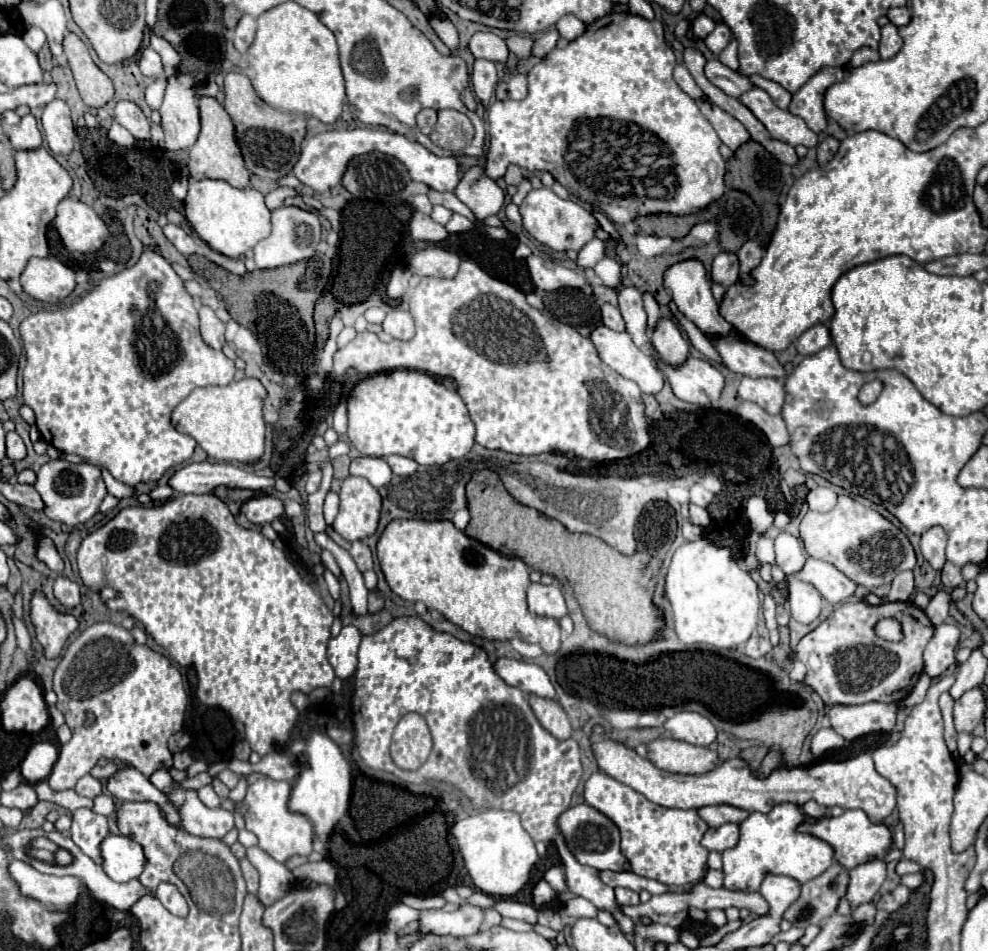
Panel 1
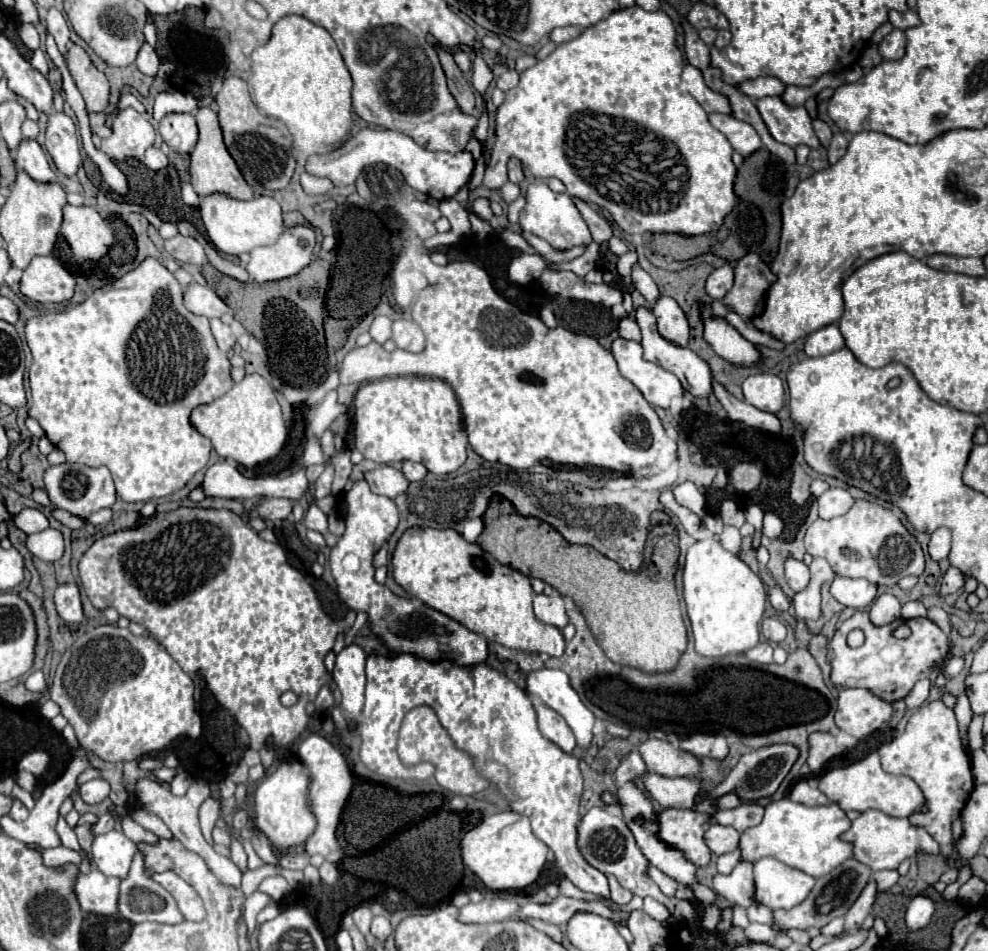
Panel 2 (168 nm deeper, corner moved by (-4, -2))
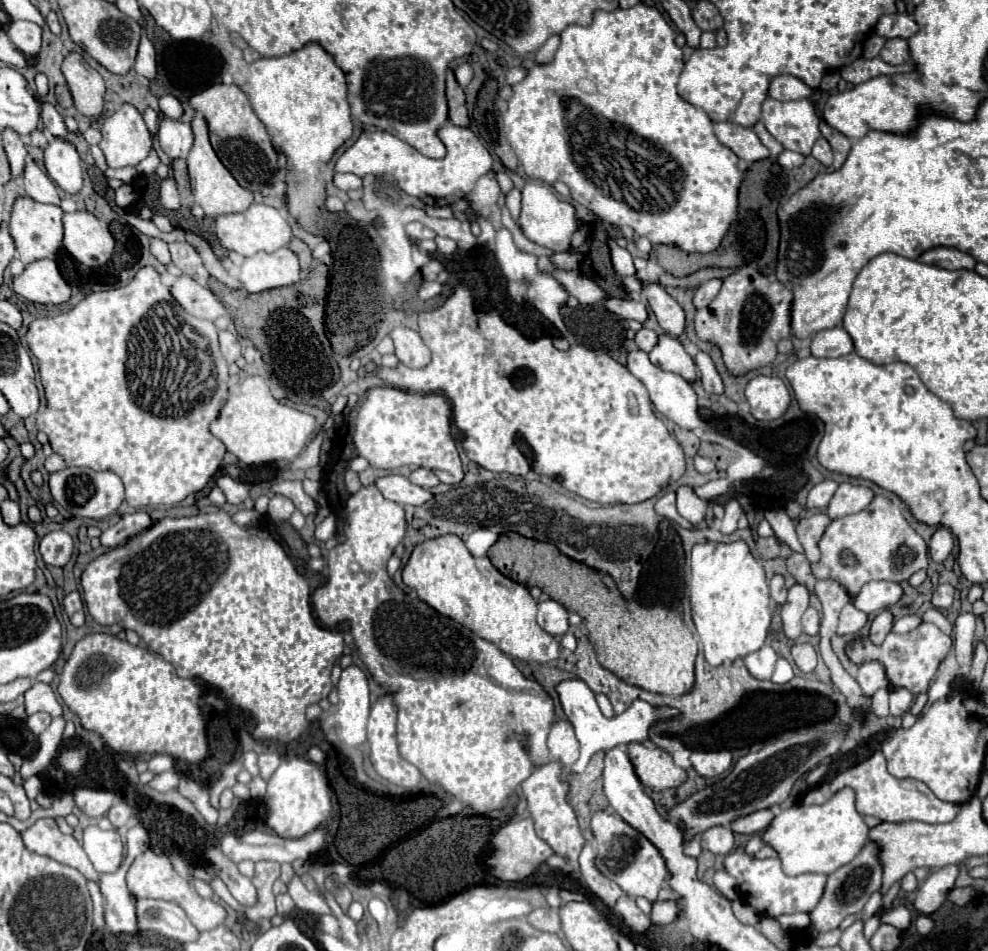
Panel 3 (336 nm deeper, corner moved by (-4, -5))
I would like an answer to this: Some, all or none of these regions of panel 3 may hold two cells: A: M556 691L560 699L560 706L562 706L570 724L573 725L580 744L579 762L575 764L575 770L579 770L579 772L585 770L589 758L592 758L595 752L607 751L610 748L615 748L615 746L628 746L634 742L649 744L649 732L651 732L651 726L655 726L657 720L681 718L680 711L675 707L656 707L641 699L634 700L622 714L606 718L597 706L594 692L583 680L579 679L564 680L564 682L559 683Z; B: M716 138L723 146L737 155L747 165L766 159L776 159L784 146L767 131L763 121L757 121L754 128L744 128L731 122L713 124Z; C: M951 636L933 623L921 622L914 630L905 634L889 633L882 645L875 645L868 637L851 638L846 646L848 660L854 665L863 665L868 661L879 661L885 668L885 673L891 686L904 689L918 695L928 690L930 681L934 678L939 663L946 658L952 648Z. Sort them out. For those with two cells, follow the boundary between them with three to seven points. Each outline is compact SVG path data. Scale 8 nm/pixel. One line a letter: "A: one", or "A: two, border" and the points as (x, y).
A: one
B: two, border (752, 128), (758, 139), (768, 150), (770, 158)
C: one

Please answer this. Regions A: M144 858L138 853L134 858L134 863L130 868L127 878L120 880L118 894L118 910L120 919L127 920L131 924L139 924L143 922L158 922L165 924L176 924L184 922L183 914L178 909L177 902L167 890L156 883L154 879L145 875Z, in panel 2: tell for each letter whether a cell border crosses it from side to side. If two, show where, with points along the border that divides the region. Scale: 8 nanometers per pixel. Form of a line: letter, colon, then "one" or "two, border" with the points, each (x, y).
A: one

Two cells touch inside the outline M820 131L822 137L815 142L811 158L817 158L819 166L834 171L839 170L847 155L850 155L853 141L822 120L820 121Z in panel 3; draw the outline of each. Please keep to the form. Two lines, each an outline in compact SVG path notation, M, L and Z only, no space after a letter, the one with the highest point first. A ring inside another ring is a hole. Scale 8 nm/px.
M822 120L820 121L820 131L822 138L827 139L833 152L834 162L832 162L831 170L839 170L840 166L844 164L847 155L850 155L853 141L841 134L838 130L835 130L835 128L828 126Z
M819 137L812 148L811 158L817 158L817 160L819 160L819 162L817 162L819 166L831 169L834 156L831 145L827 142L827 139Z

